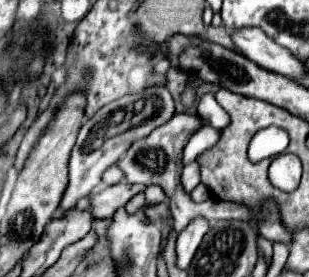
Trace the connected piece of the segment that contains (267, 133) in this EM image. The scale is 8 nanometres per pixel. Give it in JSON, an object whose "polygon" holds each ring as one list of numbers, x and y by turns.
{"polygon":[[268,127,259,130,249,146,249,160,263,160,275,154,285,152,289,144,289,135,279,127]]}

